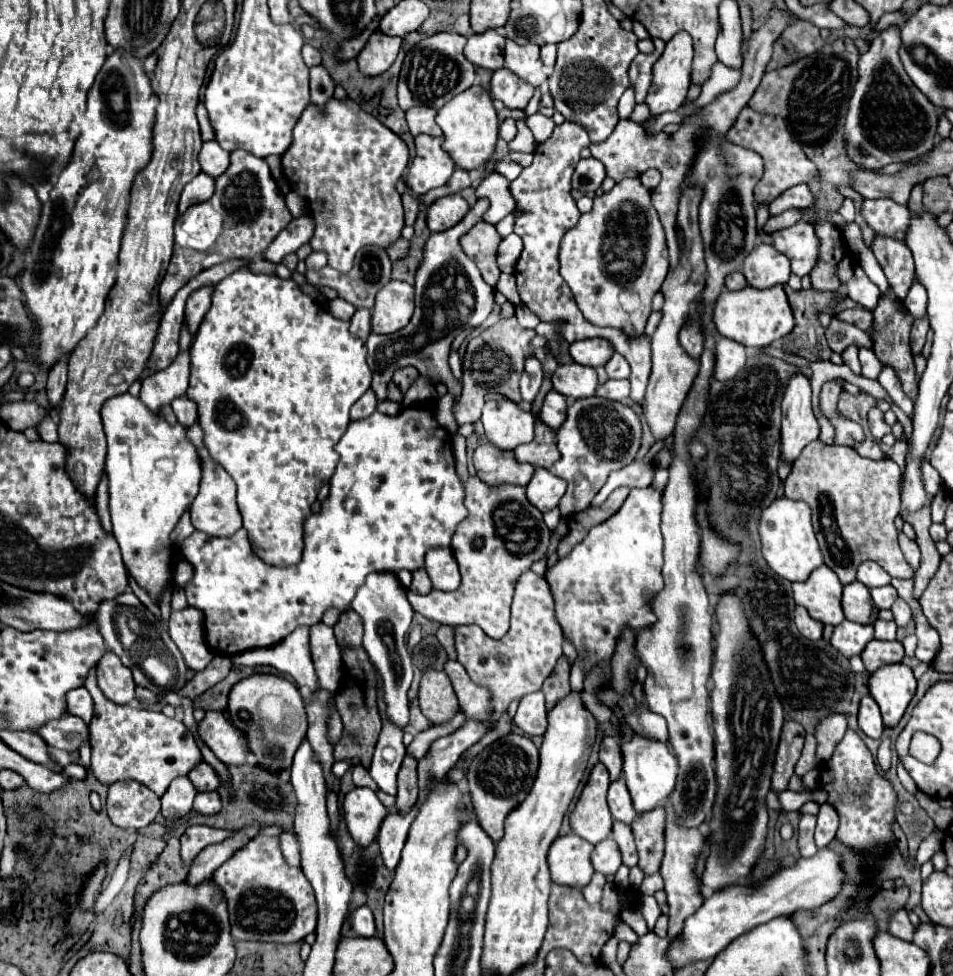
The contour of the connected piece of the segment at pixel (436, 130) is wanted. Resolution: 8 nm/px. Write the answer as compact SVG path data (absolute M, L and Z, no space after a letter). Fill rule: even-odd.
M415 106L407 110L407 124L409 132L413 136L419 134L429 134L429 136L441 136L441 128L435 124L437 110L429 106Z

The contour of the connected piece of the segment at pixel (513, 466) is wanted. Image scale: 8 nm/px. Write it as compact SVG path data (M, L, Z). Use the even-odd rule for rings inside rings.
M493 444L477 446L473 454L473 464L475 464L477 476L489 486L497 486L497 484L527 486L527 482L535 472L533 466L517 462L513 452L499 450Z

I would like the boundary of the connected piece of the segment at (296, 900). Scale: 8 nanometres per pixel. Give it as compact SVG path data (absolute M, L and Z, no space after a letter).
M257 836L213 872L229 904L231 936L235 940L291 944L315 930L317 902L301 868L285 862L277 836Z

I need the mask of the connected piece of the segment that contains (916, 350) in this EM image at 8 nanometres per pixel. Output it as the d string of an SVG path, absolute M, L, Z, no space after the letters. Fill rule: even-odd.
M929 318L915 320L915 322L913 322L913 328L911 328L911 352L913 352L913 356L921 354L923 346L925 346L927 330L929 330Z

